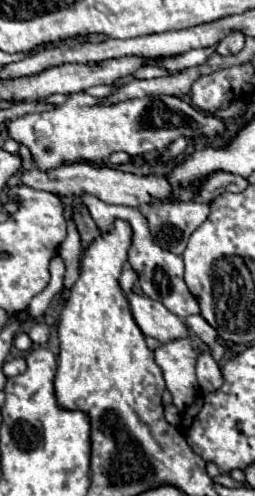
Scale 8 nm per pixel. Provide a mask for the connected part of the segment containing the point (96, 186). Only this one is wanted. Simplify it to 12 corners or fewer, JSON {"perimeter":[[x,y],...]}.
{"perimeter":[[85,163],[25,171],[31,189],[139,207],[169,199],[161,175]]}

